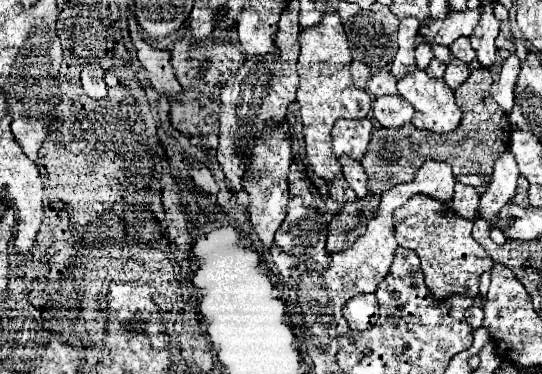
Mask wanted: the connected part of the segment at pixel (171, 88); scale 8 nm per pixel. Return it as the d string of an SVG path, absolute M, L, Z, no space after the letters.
M132 22L130 26L130 38L132 38L132 44L138 52L138 60L140 64L150 72L150 82L152 82L152 88L162 94L162 96L172 96L172 94L180 94L182 88L178 84L178 80L174 78L174 70L170 66L170 52L164 52L164 50L156 50L152 48L150 44L146 44L136 28L136 24Z

